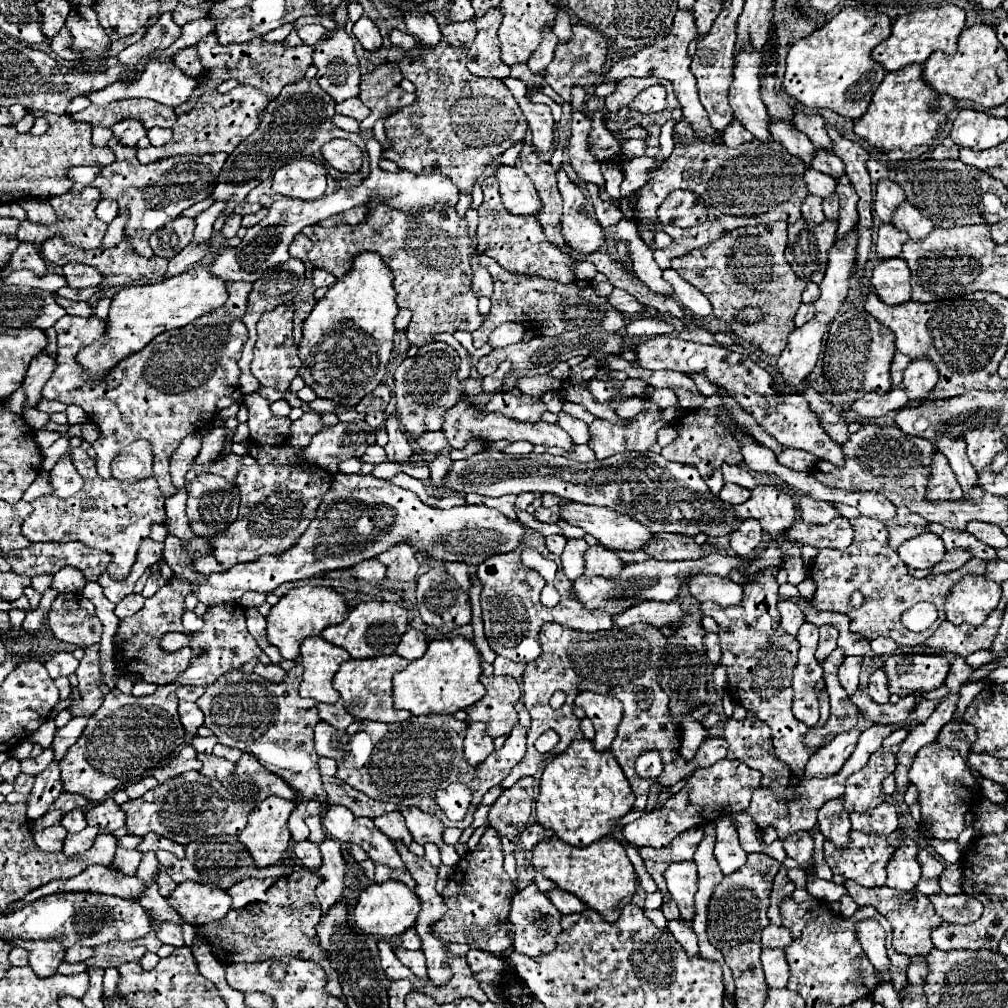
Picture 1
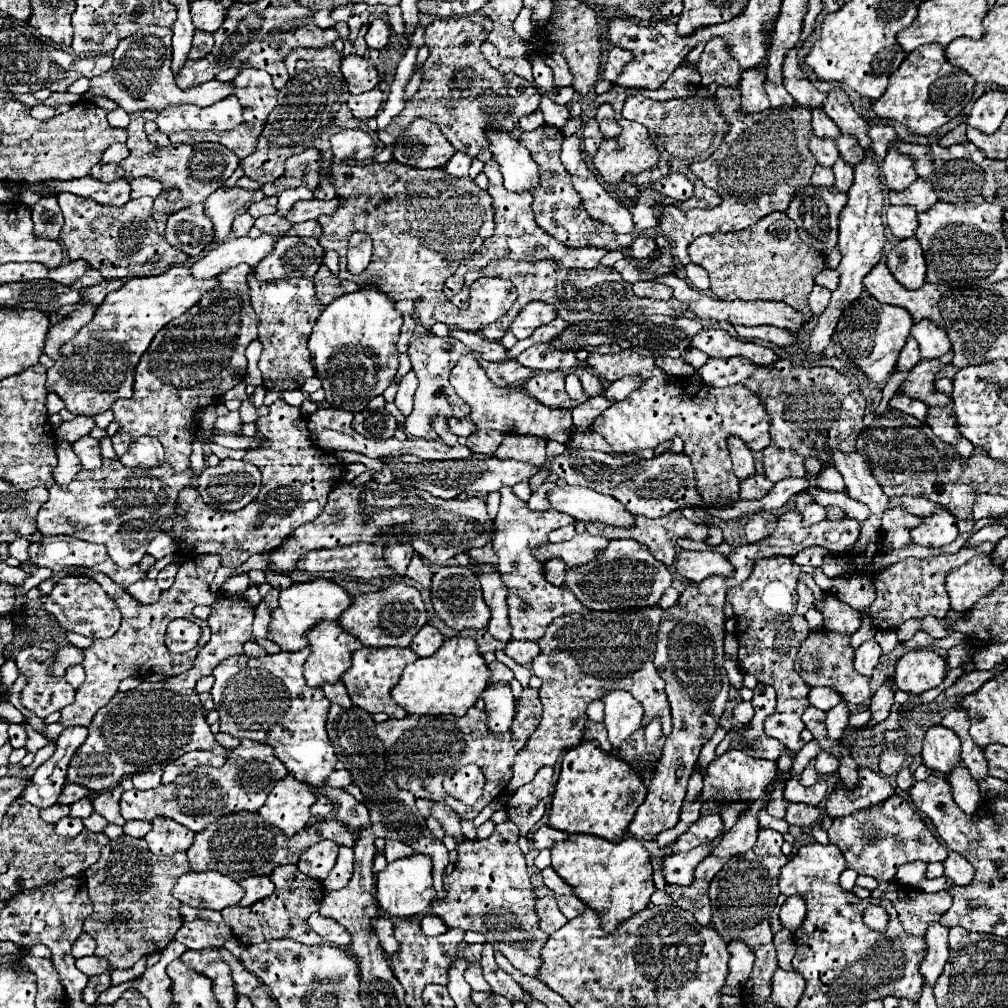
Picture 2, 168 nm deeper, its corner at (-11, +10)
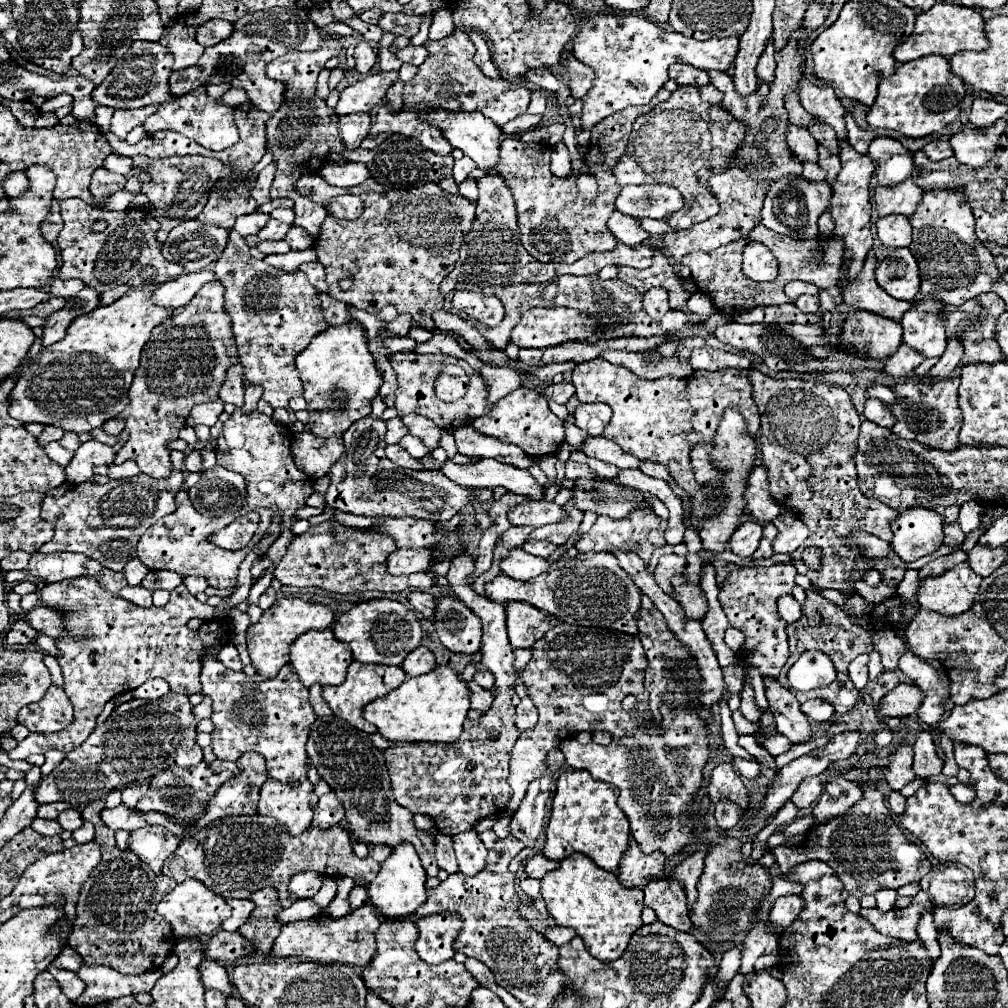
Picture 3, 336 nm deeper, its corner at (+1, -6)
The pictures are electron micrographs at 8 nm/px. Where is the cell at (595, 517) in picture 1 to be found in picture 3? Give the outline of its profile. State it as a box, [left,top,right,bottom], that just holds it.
[508,500,568,526]

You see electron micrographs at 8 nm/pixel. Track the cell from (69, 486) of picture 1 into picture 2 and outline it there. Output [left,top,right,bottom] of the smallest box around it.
[72,436,102,470]

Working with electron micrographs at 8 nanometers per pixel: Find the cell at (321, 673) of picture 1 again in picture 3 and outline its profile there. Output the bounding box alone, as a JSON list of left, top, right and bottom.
[290,628,352,688]

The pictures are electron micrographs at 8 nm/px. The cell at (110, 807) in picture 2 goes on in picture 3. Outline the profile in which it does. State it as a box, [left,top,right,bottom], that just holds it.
[68,800,178,974]

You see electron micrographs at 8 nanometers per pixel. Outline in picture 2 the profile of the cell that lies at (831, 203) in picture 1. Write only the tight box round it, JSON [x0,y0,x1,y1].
[834,158,854,192]

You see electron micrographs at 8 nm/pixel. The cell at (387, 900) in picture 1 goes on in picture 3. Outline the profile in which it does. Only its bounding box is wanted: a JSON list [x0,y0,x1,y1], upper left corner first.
[368,842,426,920]

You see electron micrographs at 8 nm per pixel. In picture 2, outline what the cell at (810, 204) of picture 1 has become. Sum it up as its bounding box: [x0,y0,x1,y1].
[810,166,834,186]

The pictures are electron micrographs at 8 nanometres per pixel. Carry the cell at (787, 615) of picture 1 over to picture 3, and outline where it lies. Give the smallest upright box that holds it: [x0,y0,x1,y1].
[778,594,802,624]

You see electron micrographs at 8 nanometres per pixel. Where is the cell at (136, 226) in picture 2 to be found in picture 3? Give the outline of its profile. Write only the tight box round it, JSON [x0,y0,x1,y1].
[56,198,184,292]

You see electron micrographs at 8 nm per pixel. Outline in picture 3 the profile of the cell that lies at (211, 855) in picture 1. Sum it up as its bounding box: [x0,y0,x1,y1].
[162,816,378,908]

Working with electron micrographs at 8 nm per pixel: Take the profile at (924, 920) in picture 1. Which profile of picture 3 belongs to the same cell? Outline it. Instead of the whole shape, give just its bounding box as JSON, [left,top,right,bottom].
[860,890,934,942]

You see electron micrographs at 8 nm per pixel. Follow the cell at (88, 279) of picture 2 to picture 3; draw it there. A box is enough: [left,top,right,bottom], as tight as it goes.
[50,278,86,298]

